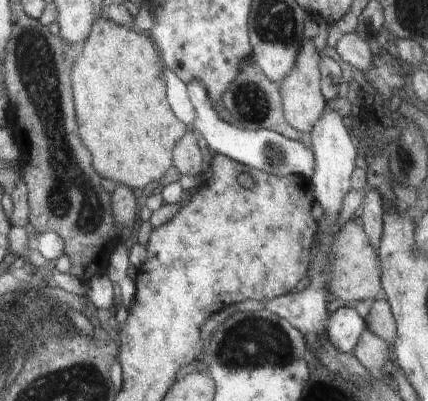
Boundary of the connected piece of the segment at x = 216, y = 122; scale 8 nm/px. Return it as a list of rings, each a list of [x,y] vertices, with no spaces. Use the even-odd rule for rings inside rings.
[[[191,80],[186,83],[187,96],[191,100],[196,110],[196,118],[193,129],[203,134],[210,150],[215,154],[225,154],[245,166],[257,168],[261,172],[273,174],[275,176],[291,176],[291,174],[299,174],[299,176],[307,176],[311,179],[314,174],[314,154],[312,149],[303,146],[302,142],[297,142],[269,129],[247,130],[238,128],[225,122],[217,111],[212,102],[207,88],[199,82],[199,80]]]

